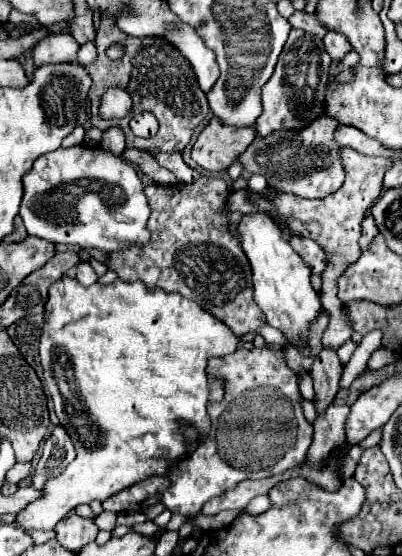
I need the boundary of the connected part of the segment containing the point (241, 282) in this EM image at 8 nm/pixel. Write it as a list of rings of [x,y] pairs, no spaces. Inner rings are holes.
[[[202,176],[200,180],[192,184],[174,184],[174,186],[162,186],[162,184],[148,184],[144,188],[144,194],[148,198],[148,204],[152,206],[150,218],[148,218],[148,230],[150,240],[144,246],[130,246],[114,252],[108,252],[108,270],[114,270],[120,280],[134,282],[142,280],[150,288],[162,288],[166,292],[178,292],[184,298],[196,300],[204,310],[212,312],[216,318],[220,318],[232,332],[238,336],[250,334],[258,330],[262,324],[266,324],[266,318],[258,304],[254,302],[254,288],[252,288],[252,268],[250,262],[240,246],[238,236],[230,232],[230,220],[228,214],[224,214],[224,208],[228,204],[230,188],[222,178],[208,178]]]

